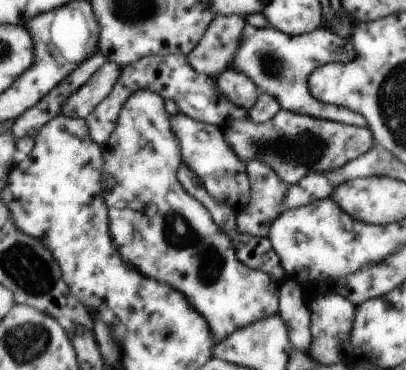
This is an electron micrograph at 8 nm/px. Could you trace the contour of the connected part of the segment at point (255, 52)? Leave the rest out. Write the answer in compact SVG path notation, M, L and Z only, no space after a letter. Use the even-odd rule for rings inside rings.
M326 24L298 36L289 36L281 30L267 27L247 30L240 39L238 50L233 56L231 67L244 73L261 92L274 95L280 107L295 113L305 114L320 120L331 120L350 126L366 127L367 119L353 110L317 101L308 90L309 74L322 65L347 63L355 57L352 42L341 38Z

